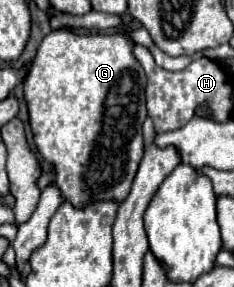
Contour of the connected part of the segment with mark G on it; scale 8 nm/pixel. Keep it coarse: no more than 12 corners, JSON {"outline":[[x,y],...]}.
{"outline":[[132,31],[44,37],[30,127],[66,201],[124,201],[144,155]]}

